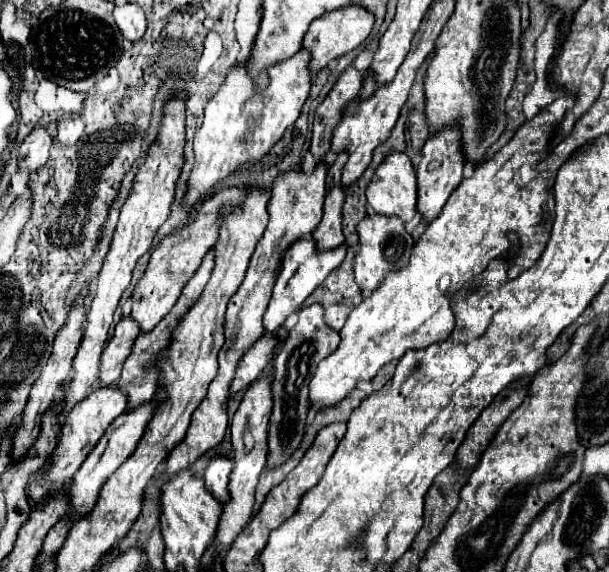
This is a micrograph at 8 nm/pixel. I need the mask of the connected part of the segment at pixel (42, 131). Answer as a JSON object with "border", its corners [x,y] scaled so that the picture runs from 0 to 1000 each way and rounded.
{"border":[[[77,222],[54,226],[31,257],[31,274],[28,274],[31,299],[38,295],[51,302],[64,299],[64,292],[74,288],[74,281],[80,278],[80,253],[84,253],[84,236]]]}

